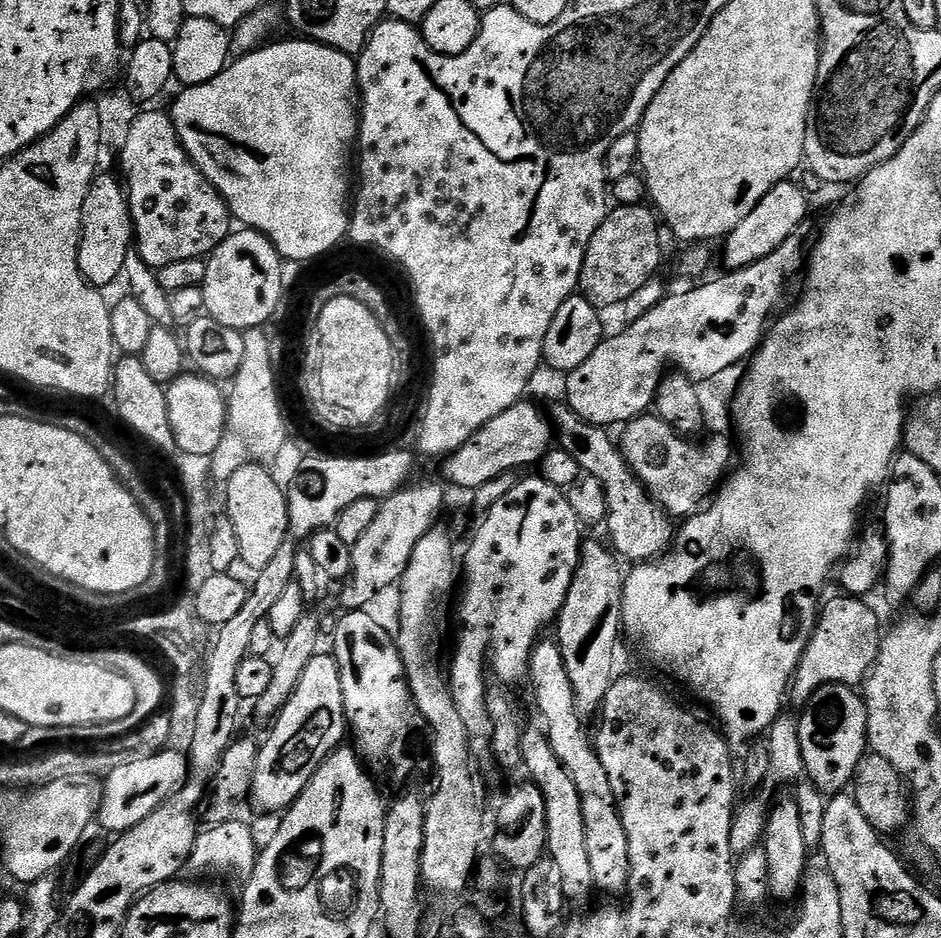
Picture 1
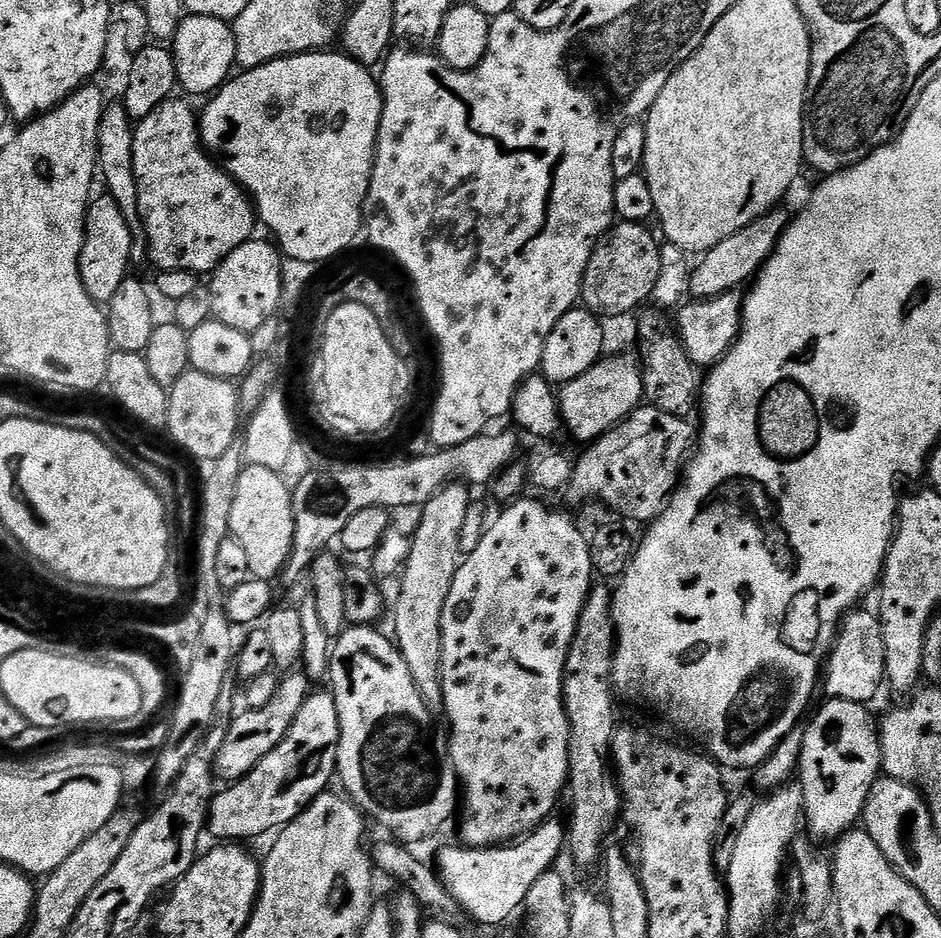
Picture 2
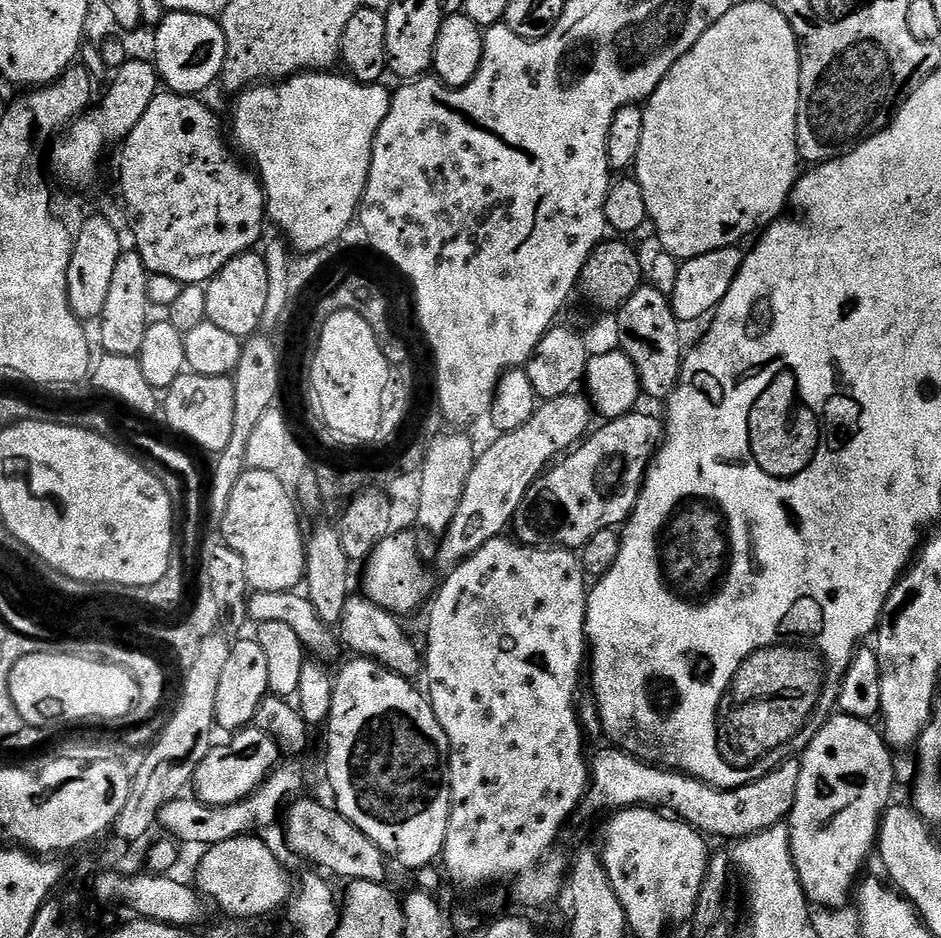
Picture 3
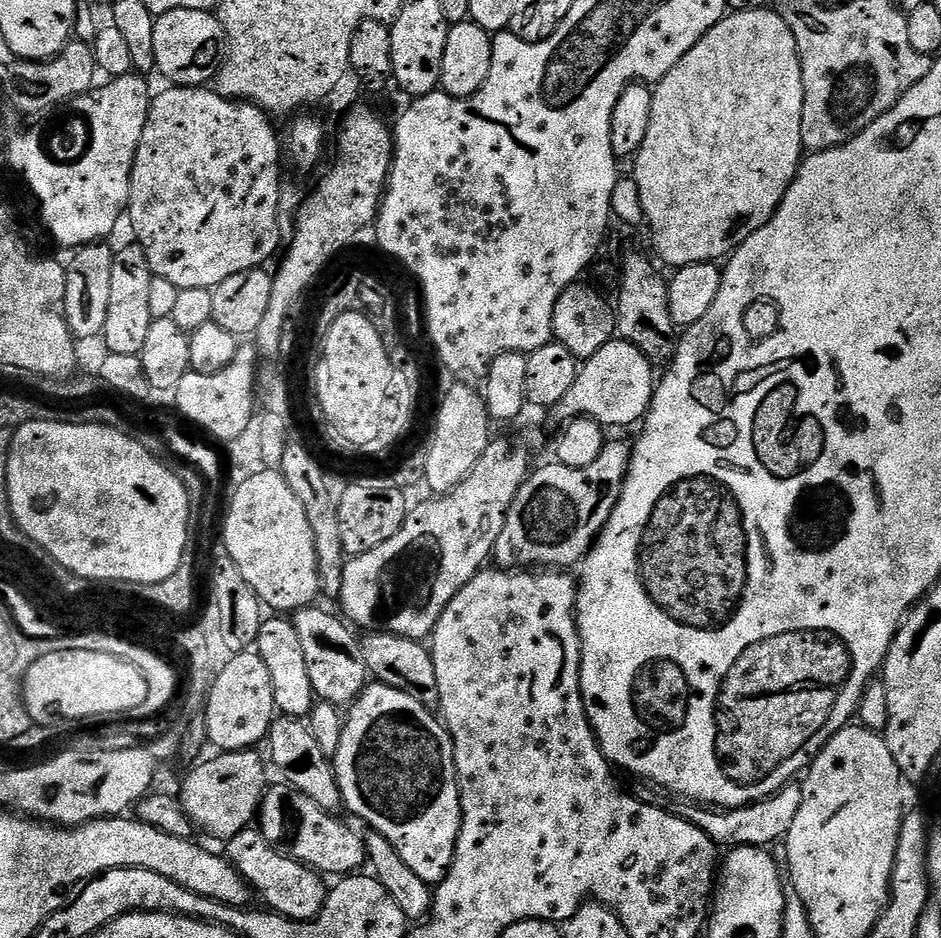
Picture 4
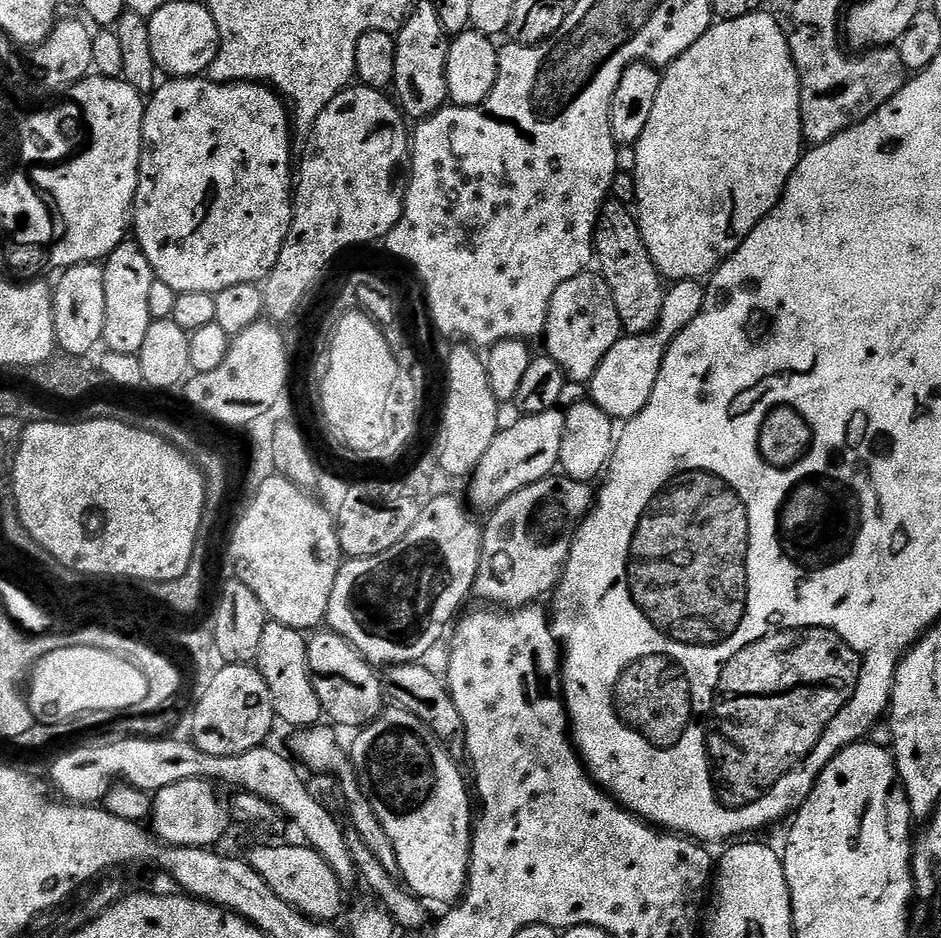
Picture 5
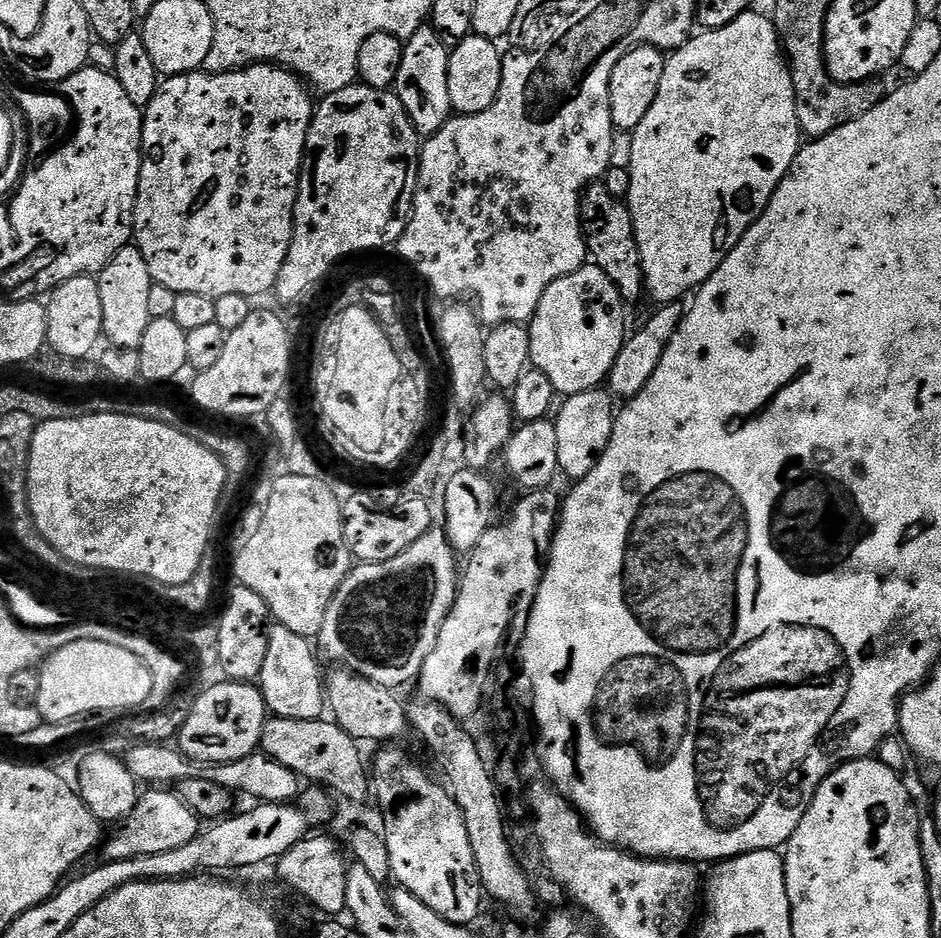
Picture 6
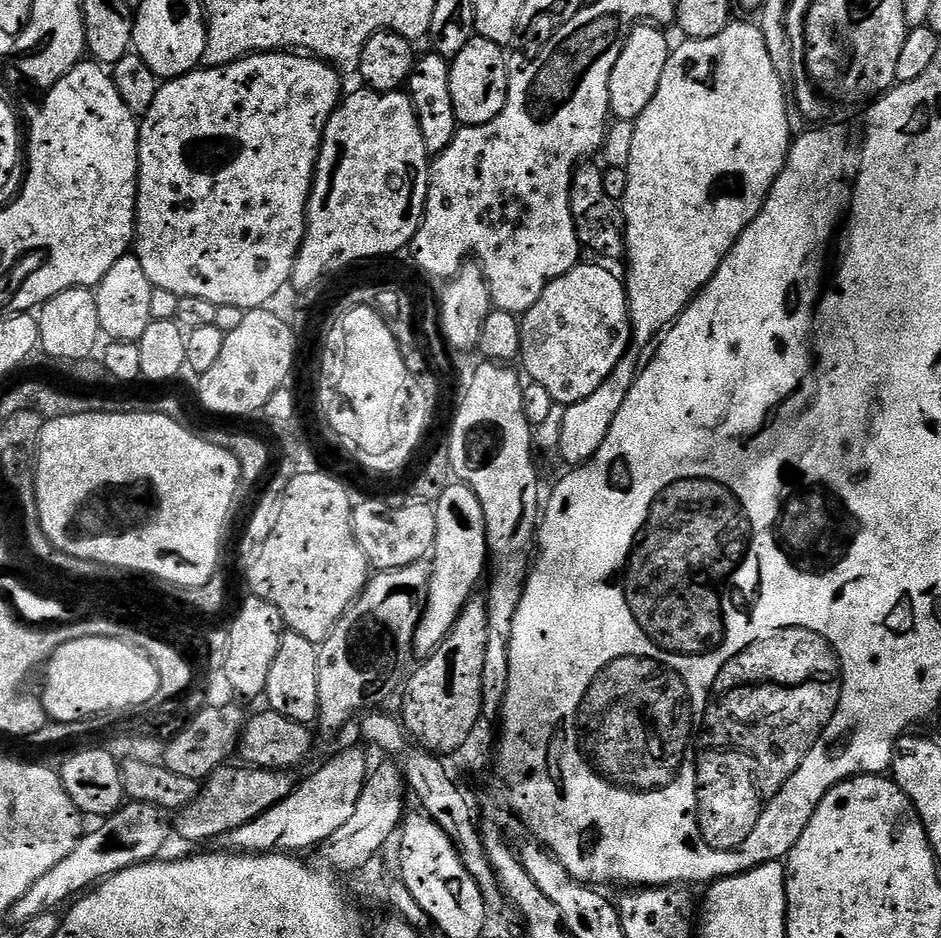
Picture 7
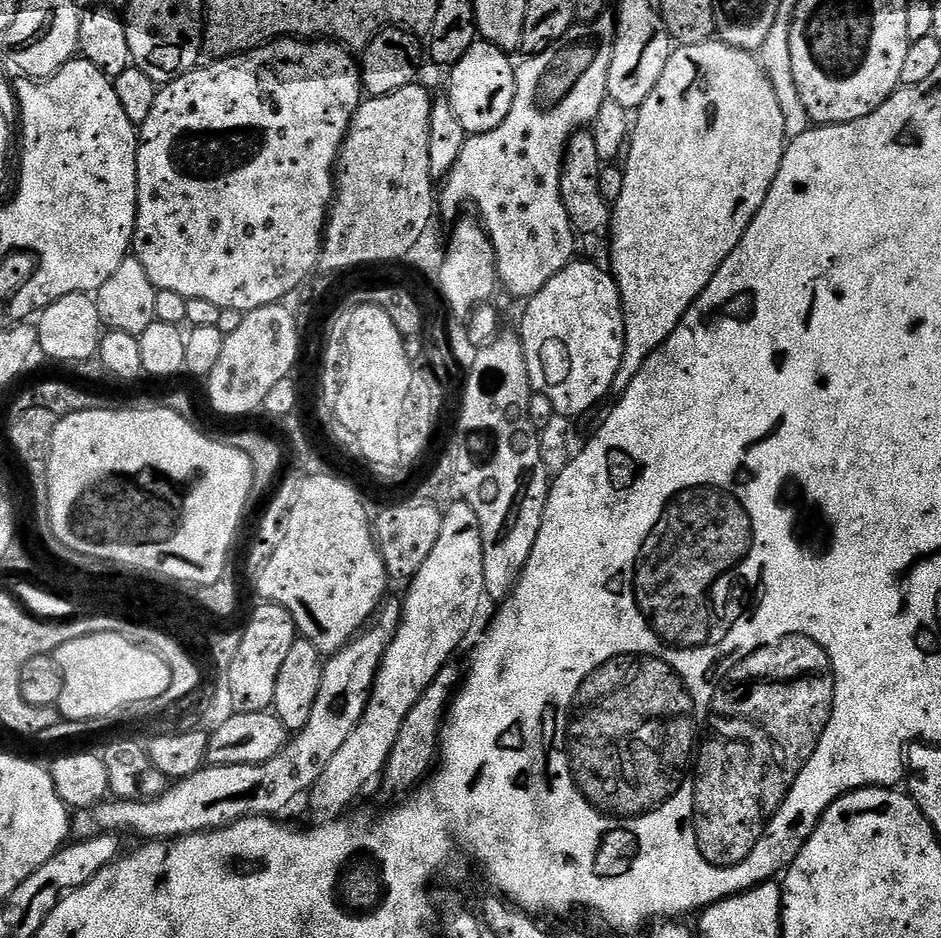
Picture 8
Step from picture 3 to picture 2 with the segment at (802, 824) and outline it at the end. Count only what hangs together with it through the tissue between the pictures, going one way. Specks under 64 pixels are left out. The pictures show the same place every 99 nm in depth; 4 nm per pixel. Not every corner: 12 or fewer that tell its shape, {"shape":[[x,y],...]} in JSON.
{"shape":[[831,698],[804,728],[802,816],[832,842],[881,779],[865,705]]}

